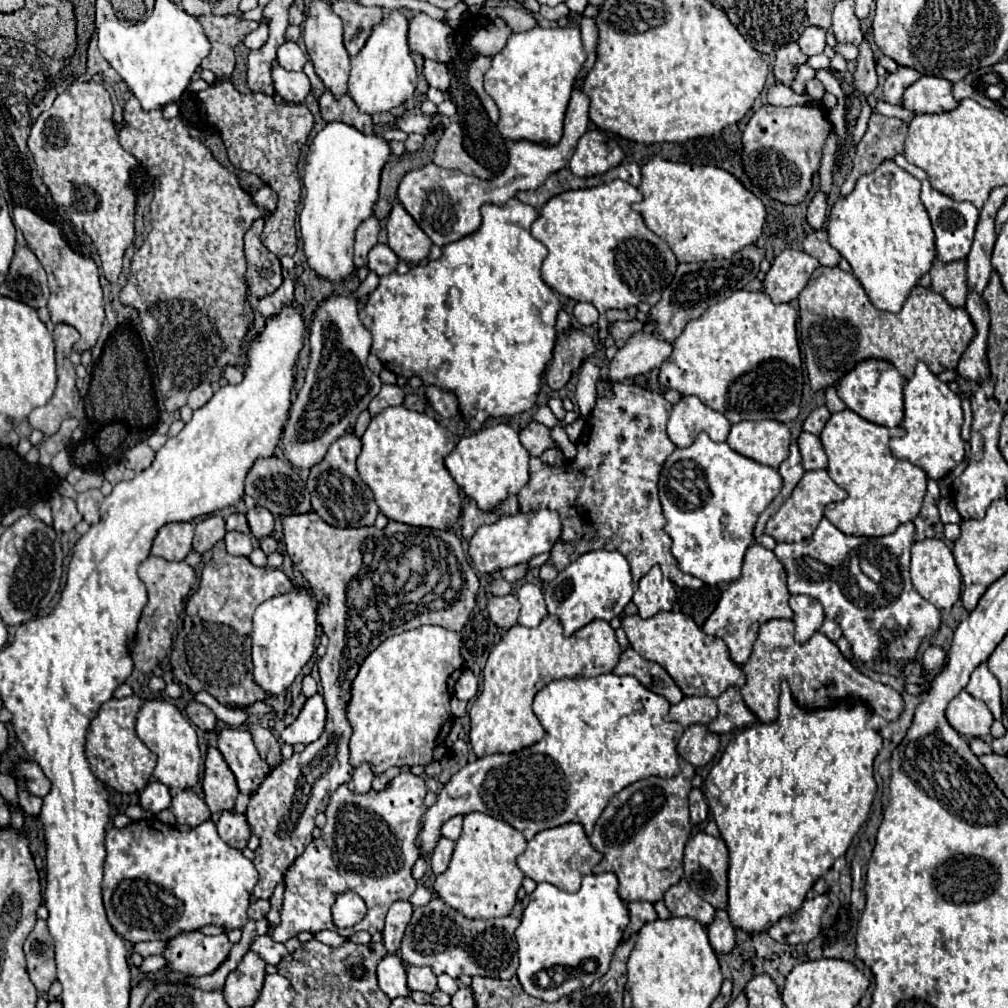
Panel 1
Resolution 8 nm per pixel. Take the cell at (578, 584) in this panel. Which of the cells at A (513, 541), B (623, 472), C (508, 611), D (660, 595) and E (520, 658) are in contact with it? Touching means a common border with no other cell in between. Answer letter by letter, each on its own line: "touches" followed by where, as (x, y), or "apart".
A: apart
B: touches (605, 549)
C: apart
D: touches (633, 592)
E: touches (576, 629)

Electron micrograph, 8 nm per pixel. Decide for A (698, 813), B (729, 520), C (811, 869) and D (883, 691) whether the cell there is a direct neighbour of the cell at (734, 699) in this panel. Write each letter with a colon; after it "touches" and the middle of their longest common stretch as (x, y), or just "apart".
A: apart
B: apart
C: touches (745, 726)
D: touches (747, 705)

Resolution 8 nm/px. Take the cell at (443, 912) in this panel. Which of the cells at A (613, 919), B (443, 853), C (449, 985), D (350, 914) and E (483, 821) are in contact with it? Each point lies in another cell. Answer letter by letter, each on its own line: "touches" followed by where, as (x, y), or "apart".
A: touches (516, 947)
B: apart
C: touches (447, 975)
D: apart
E: touches (466, 915)

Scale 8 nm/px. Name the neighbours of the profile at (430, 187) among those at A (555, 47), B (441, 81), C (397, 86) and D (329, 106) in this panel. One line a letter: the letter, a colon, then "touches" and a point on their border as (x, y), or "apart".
A: touches (562, 128)
B: apart
C: apart
D: apart

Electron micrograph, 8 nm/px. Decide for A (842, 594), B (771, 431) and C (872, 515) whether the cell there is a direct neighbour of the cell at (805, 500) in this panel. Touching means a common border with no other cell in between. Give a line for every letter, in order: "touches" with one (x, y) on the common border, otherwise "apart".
A: touches (803, 539)
B: apart
C: touches (839, 487)

